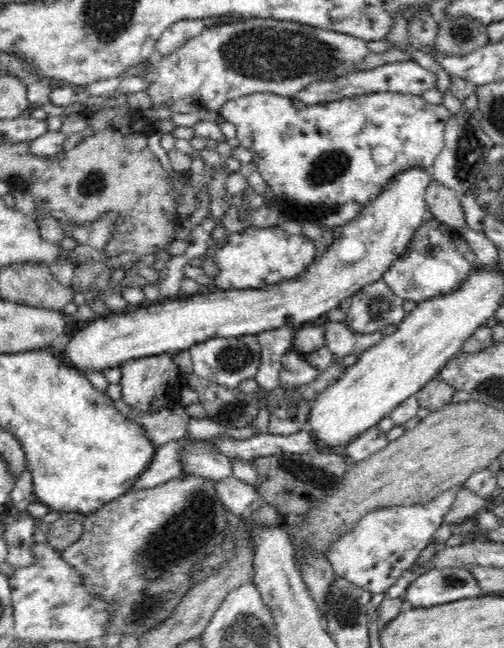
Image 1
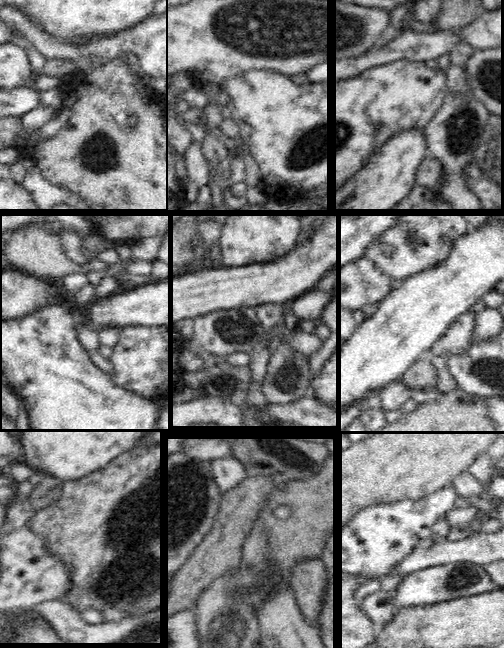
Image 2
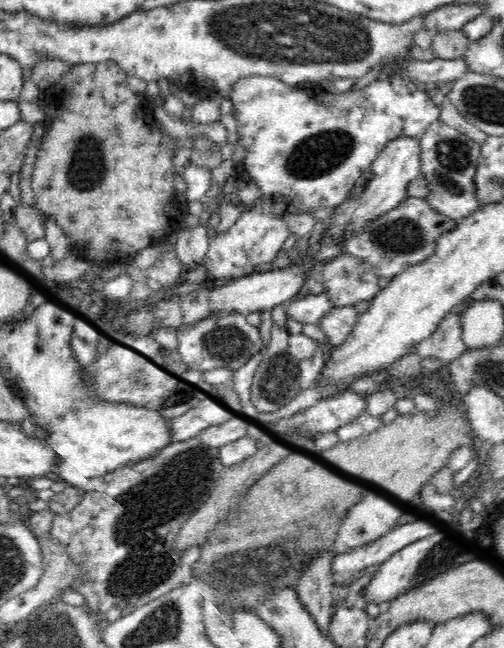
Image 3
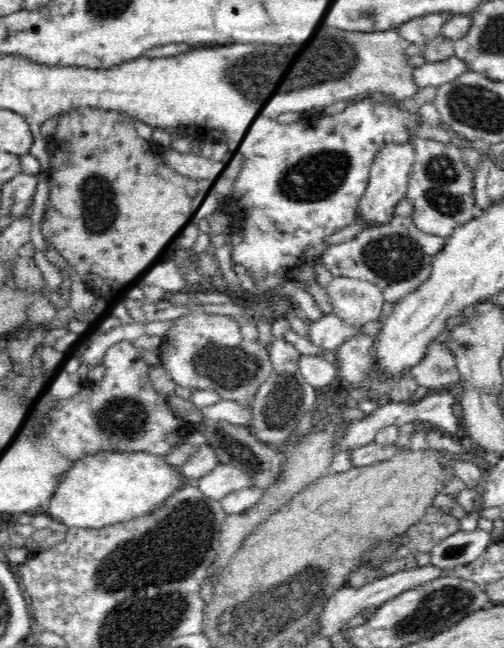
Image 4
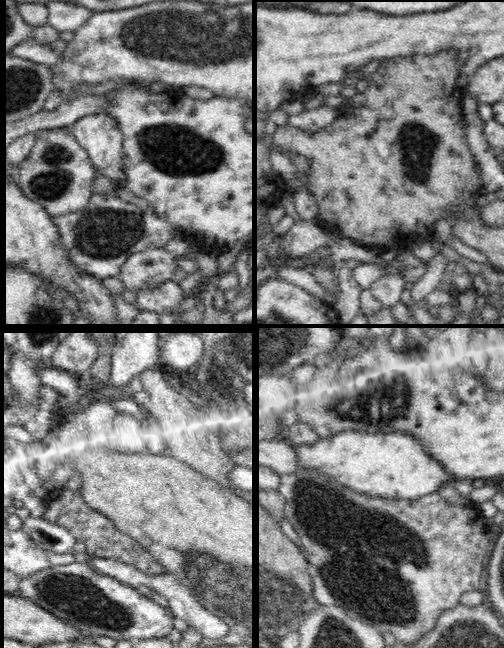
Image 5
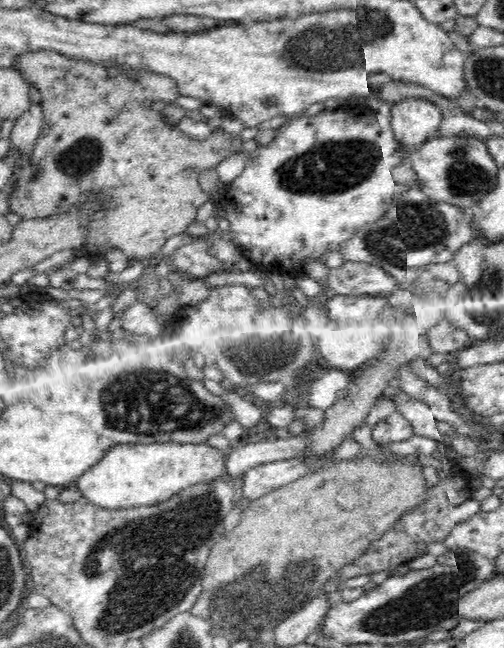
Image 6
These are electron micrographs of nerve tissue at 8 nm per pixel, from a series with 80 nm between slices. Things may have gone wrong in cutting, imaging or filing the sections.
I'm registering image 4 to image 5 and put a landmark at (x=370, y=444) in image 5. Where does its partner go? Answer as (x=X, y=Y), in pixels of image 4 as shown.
(x=129, y=474)

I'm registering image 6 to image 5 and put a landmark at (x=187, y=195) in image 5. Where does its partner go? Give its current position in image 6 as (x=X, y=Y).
(x=315, y=212)

